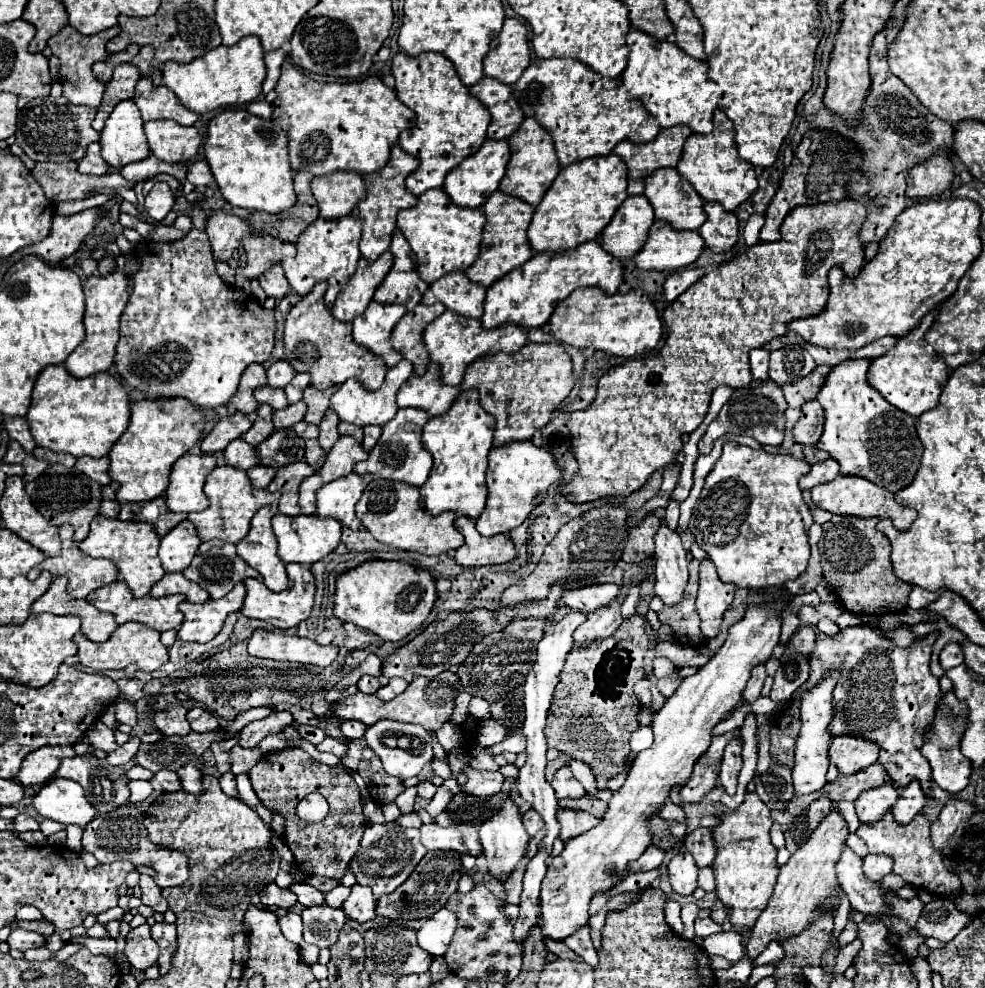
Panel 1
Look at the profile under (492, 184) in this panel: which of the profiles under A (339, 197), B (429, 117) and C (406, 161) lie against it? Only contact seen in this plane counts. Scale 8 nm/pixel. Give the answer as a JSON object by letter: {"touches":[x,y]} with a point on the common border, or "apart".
{"A":"apart","B":{"touches":[462,161]},"C":"apart"}

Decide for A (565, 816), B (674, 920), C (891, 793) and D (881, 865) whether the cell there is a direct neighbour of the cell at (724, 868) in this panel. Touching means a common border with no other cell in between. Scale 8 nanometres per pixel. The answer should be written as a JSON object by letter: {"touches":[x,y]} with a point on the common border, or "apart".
{"A":"apart","B":"apart","C":"apart","D":"apart"}

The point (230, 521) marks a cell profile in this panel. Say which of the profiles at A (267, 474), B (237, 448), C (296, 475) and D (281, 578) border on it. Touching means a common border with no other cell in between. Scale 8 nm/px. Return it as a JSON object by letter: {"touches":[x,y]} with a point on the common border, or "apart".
{"A":{"touches":[252,483]},"B":{"touches":[235,467]},"C":{"touches":[274,492]},"D":{"touches":[252,517]}}

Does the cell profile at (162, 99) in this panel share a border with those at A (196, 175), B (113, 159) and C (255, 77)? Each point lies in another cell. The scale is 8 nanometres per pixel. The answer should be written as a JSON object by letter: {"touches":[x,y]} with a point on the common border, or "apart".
{"A":"apart","B":{"touches":[139,110]},"C":{"touches":[179,100]}}

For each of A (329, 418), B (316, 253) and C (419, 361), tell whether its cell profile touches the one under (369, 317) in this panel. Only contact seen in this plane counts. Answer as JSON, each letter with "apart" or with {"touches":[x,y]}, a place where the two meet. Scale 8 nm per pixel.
{"A":"apart","B":"apart","C":{"touches":[391,334]}}

